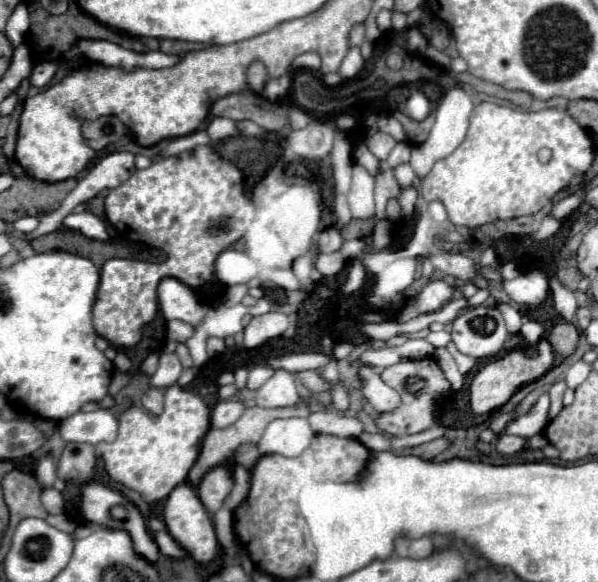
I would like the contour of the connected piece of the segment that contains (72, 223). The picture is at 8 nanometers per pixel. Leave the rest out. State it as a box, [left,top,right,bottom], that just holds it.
[64,211,108,241]

